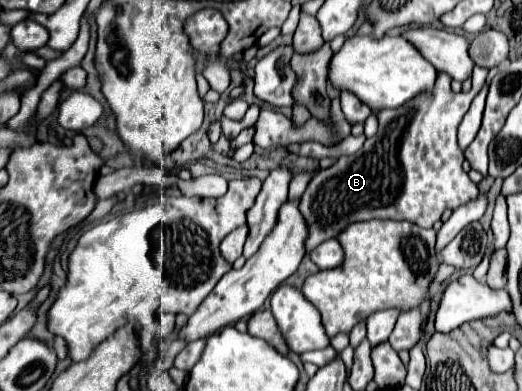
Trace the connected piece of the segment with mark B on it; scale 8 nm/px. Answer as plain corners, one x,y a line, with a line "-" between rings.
439,73
437,87
429,95
419,95
419,99
413,99
413,103
405,103
405,107
397,107
397,111
379,111
379,131
375,137
365,141
361,151
349,157
339,157
327,169
317,169
299,199
299,211
309,229
309,235
305,239
307,255
323,241
341,235
351,223
393,219
411,221
419,227
433,227
433,223
441,219
445,209
457,209
459,205
477,197
479,187
463,171
461,165
465,157
457,145
457,127
468,111
473,97
473,89
469,93
453,93
449,77

